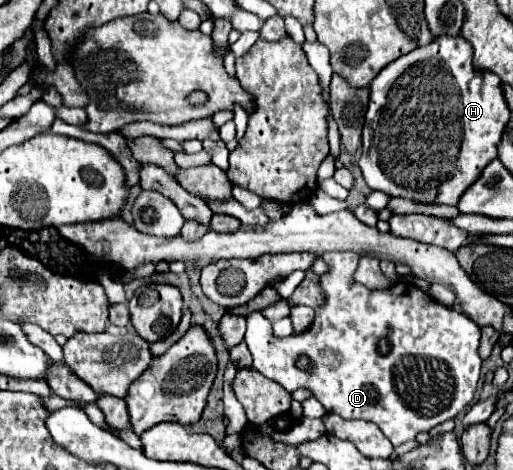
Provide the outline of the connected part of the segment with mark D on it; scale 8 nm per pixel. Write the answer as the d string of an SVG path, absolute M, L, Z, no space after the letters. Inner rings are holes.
M332 251L324 255L324 261L330 267L330 271L320 277L320 285L326 291L326 305L316 309L314 323L304 335L276 339L272 337L270 321L260 311L254 311L246 317L248 329L244 341L252 351L254 367L264 377L280 383L286 391L308 387L328 413L336 413L342 419L372 421L392 445L402 445L420 431L430 431L434 425L454 419L474 399L482 369L482 359L478 355L480 327L464 313L440 305L412 283L398 281L384 291L370 291L364 285L354 283L352 275L360 259L356 254L354 251ZM300 353L312 359L314 367L310 373L296 367L294 361Z

